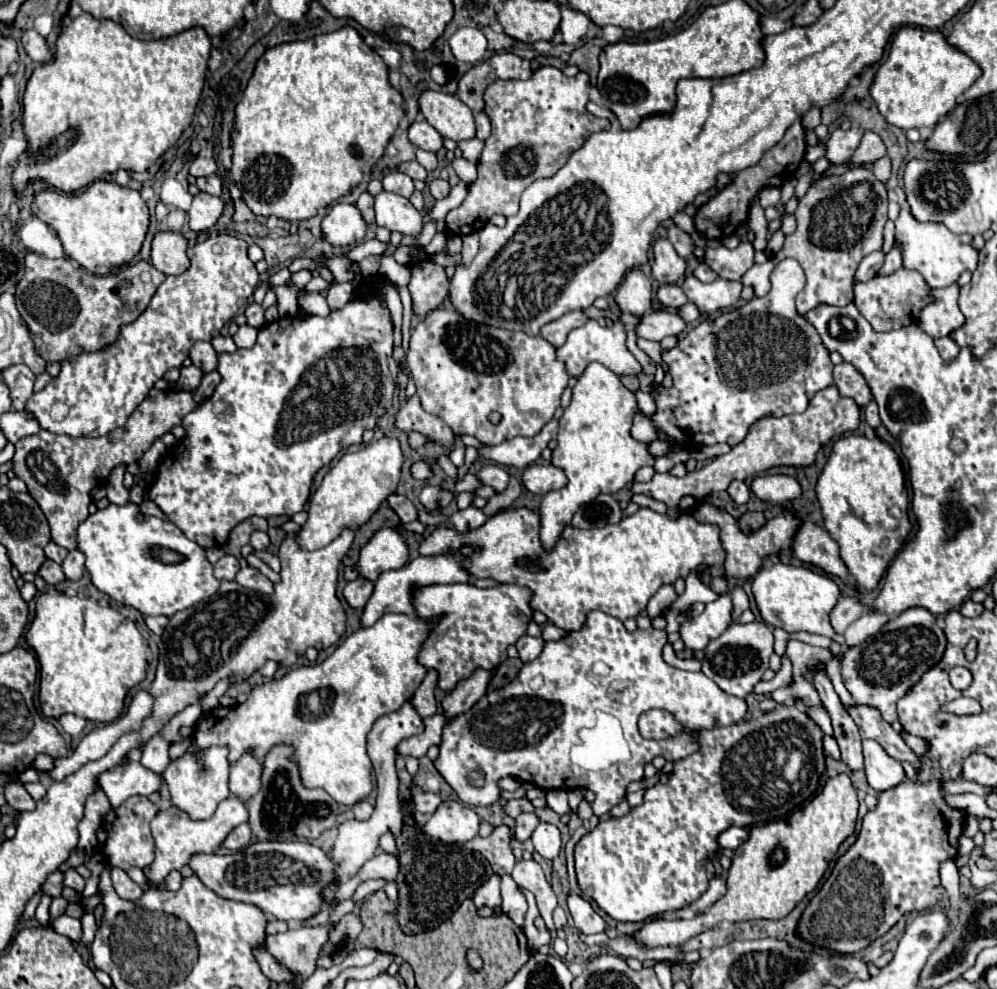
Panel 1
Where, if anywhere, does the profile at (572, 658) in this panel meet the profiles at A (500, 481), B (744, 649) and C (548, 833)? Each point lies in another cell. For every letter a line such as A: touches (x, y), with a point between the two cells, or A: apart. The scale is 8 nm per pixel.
A: apart
B: touches (720, 687)
C: apart

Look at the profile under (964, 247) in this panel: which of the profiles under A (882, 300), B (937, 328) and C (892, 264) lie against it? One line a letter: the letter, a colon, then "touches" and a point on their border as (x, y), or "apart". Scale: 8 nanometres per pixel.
A: touches (919, 273)
B: touches (943, 287)
C: touches (901, 251)

